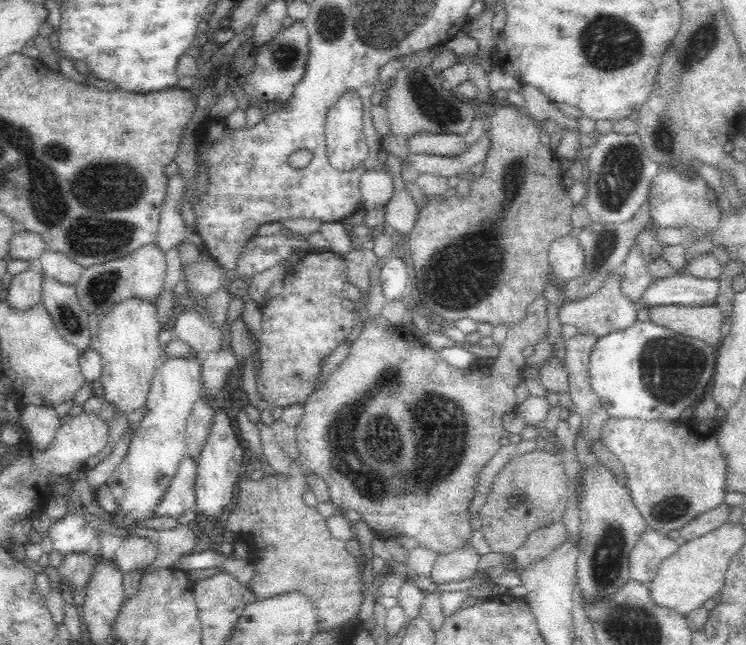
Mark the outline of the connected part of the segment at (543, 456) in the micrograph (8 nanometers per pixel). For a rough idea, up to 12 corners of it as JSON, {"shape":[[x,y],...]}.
{"shape":[[559,454],[508,461],[479,510],[491,551],[516,553],[569,500]]}

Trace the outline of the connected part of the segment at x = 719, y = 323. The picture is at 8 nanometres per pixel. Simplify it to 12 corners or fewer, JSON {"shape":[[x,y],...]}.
{"shape":[[715,304],[652,308],[650,320],[676,334],[721,345]]}

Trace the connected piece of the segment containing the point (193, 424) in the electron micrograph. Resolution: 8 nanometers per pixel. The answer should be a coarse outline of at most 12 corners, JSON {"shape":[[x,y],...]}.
{"shape":[[202,396],[185,418],[185,445],[192,464],[200,462],[212,401]]}

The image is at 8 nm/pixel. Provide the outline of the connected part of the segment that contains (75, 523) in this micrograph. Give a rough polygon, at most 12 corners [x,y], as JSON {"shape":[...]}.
{"shape":[[76,509],[49,528],[53,550],[94,554],[96,530]]}

